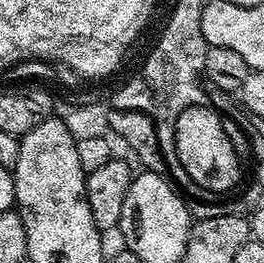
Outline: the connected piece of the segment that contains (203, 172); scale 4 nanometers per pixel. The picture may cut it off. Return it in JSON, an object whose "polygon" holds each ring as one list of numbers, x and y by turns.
{"polygon":[[212,105,191,107,183,110,179,119,175,122,175,153,179,157,179,163,187,171,192,181,205,190,211,190,217,197,223,196,224,191,229,191,241,179,242,156,237,154,235,145,231,145,231,137,227,137,227,129,223,129,223,115,216,111]]}

